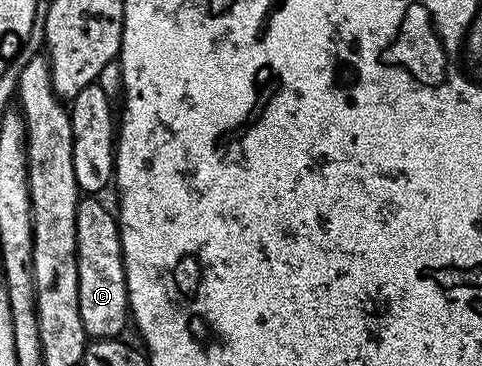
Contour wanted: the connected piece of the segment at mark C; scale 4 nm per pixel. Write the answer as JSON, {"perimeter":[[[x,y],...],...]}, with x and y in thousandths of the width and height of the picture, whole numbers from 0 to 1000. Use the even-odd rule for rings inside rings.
{"perimeter":[[[176,536],[156,568],[156,689],[160,691],[160,740],[164,743],[164,874],[172,874],[178,926],[249,926],[272,880],[263,765],[255,721],[251,675],[251,623],[247,596],[210,555],[201,536]]]}

